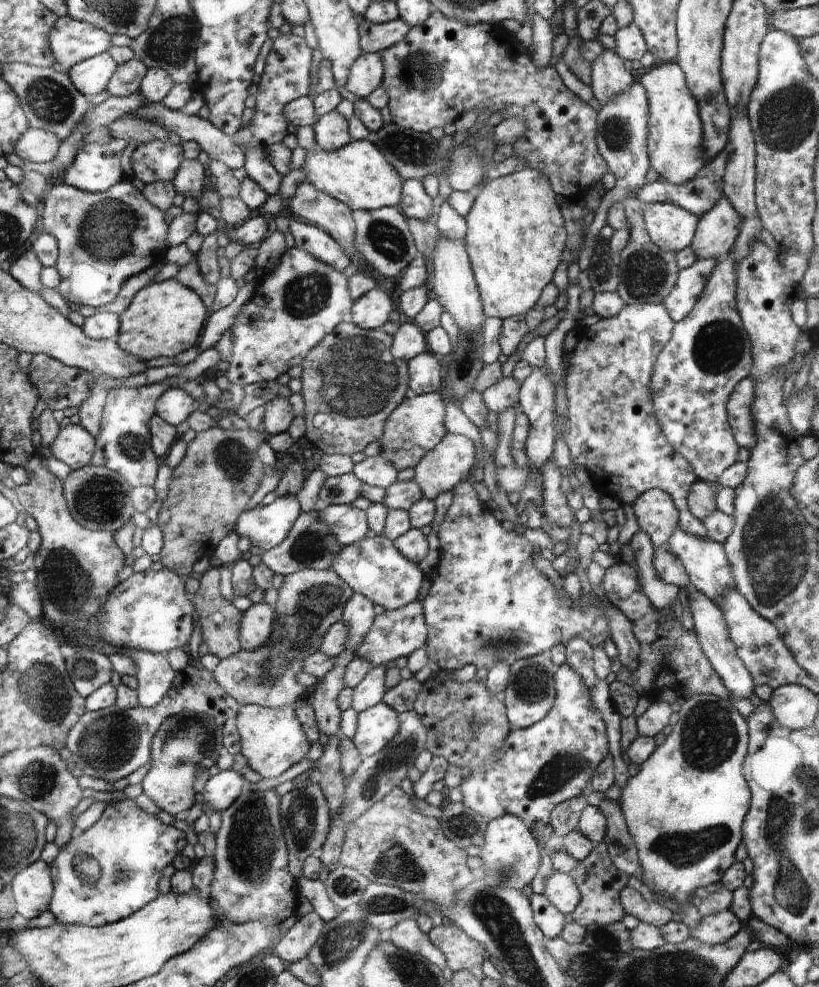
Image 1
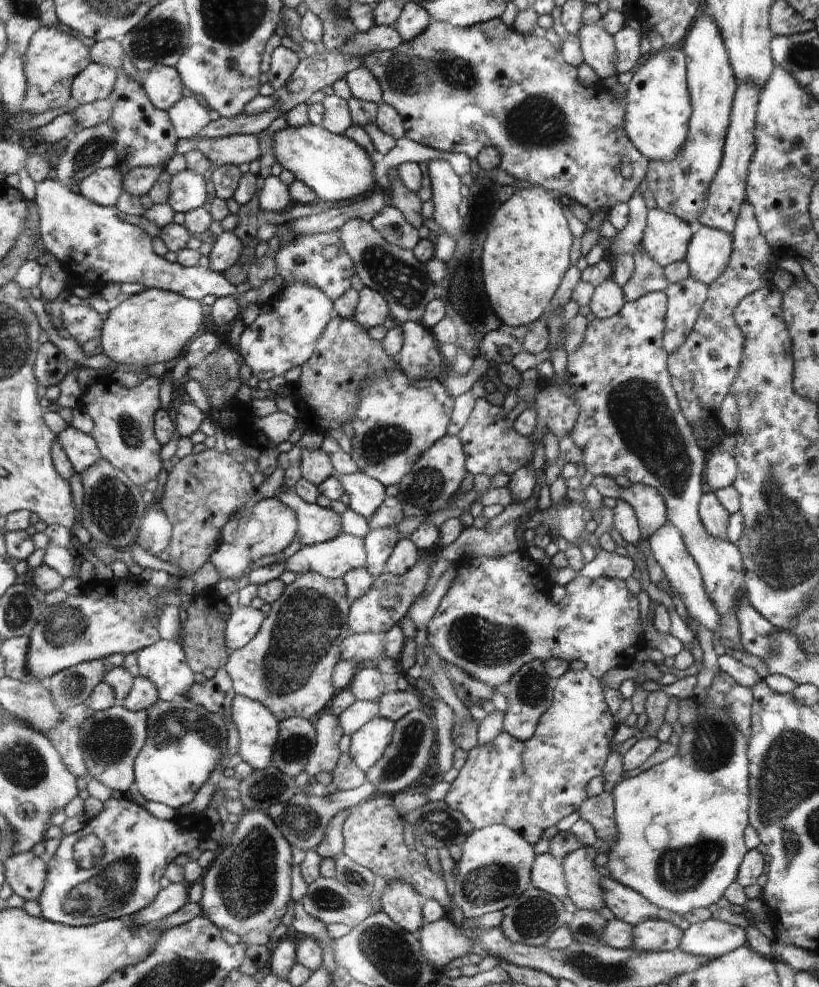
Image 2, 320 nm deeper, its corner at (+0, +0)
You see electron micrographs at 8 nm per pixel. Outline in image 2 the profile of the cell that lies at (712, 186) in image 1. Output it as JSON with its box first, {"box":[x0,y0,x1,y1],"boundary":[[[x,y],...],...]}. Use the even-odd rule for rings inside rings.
{"box":[698,83,762,234],"boundary":[[[738,83],[735,94],[734,106],[731,110],[730,122],[724,141],[723,157],[720,168],[715,174],[706,200],[706,208],[700,215],[698,224],[732,234],[738,222],[742,202],[747,198],[746,172],[752,155],[755,153],[756,140],[754,136],[755,114],[762,89],[754,83]]]}

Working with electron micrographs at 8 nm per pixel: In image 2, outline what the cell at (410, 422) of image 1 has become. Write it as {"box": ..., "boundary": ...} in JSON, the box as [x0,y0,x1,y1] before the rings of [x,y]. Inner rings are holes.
{"box":[349,365,452,487],"boundary":[[[398,365],[390,376],[368,380],[360,392],[355,418],[351,420],[354,436],[349,456],[358,470],[378,480],[385,487],[398,484],[412,468],[412,464],[450,428],[452,398],[436,380],[412,380]]]}

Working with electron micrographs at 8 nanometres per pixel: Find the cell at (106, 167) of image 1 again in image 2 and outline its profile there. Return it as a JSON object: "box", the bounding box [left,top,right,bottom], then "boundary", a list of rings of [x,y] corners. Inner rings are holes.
{"box":[78,168,123,207],"boundary":[[[115,168],[99,169],[86,176],[78,189],[91,202],[114,207],[123,195],[123,174]]]}

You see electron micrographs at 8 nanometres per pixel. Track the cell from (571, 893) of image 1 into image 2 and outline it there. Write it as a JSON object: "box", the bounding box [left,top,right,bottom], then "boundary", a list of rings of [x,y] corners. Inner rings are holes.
{"box":[532,853,567,899],"boundary":[[[552,853],[536,856],[536,862],[532,865],[532,884],[537,889],[554,895],[559,899],[567,896],[562,861]]]}

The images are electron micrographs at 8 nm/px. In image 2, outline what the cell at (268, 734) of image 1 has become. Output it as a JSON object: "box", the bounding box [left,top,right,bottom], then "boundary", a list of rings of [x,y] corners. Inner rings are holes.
{"box":[231,695,281,770],"boundary":[[[235,695],[231,720],[239,734],[238,754],[250,766],[264,770],[270,767],[279,742],[281,722],[260,701]]]}

